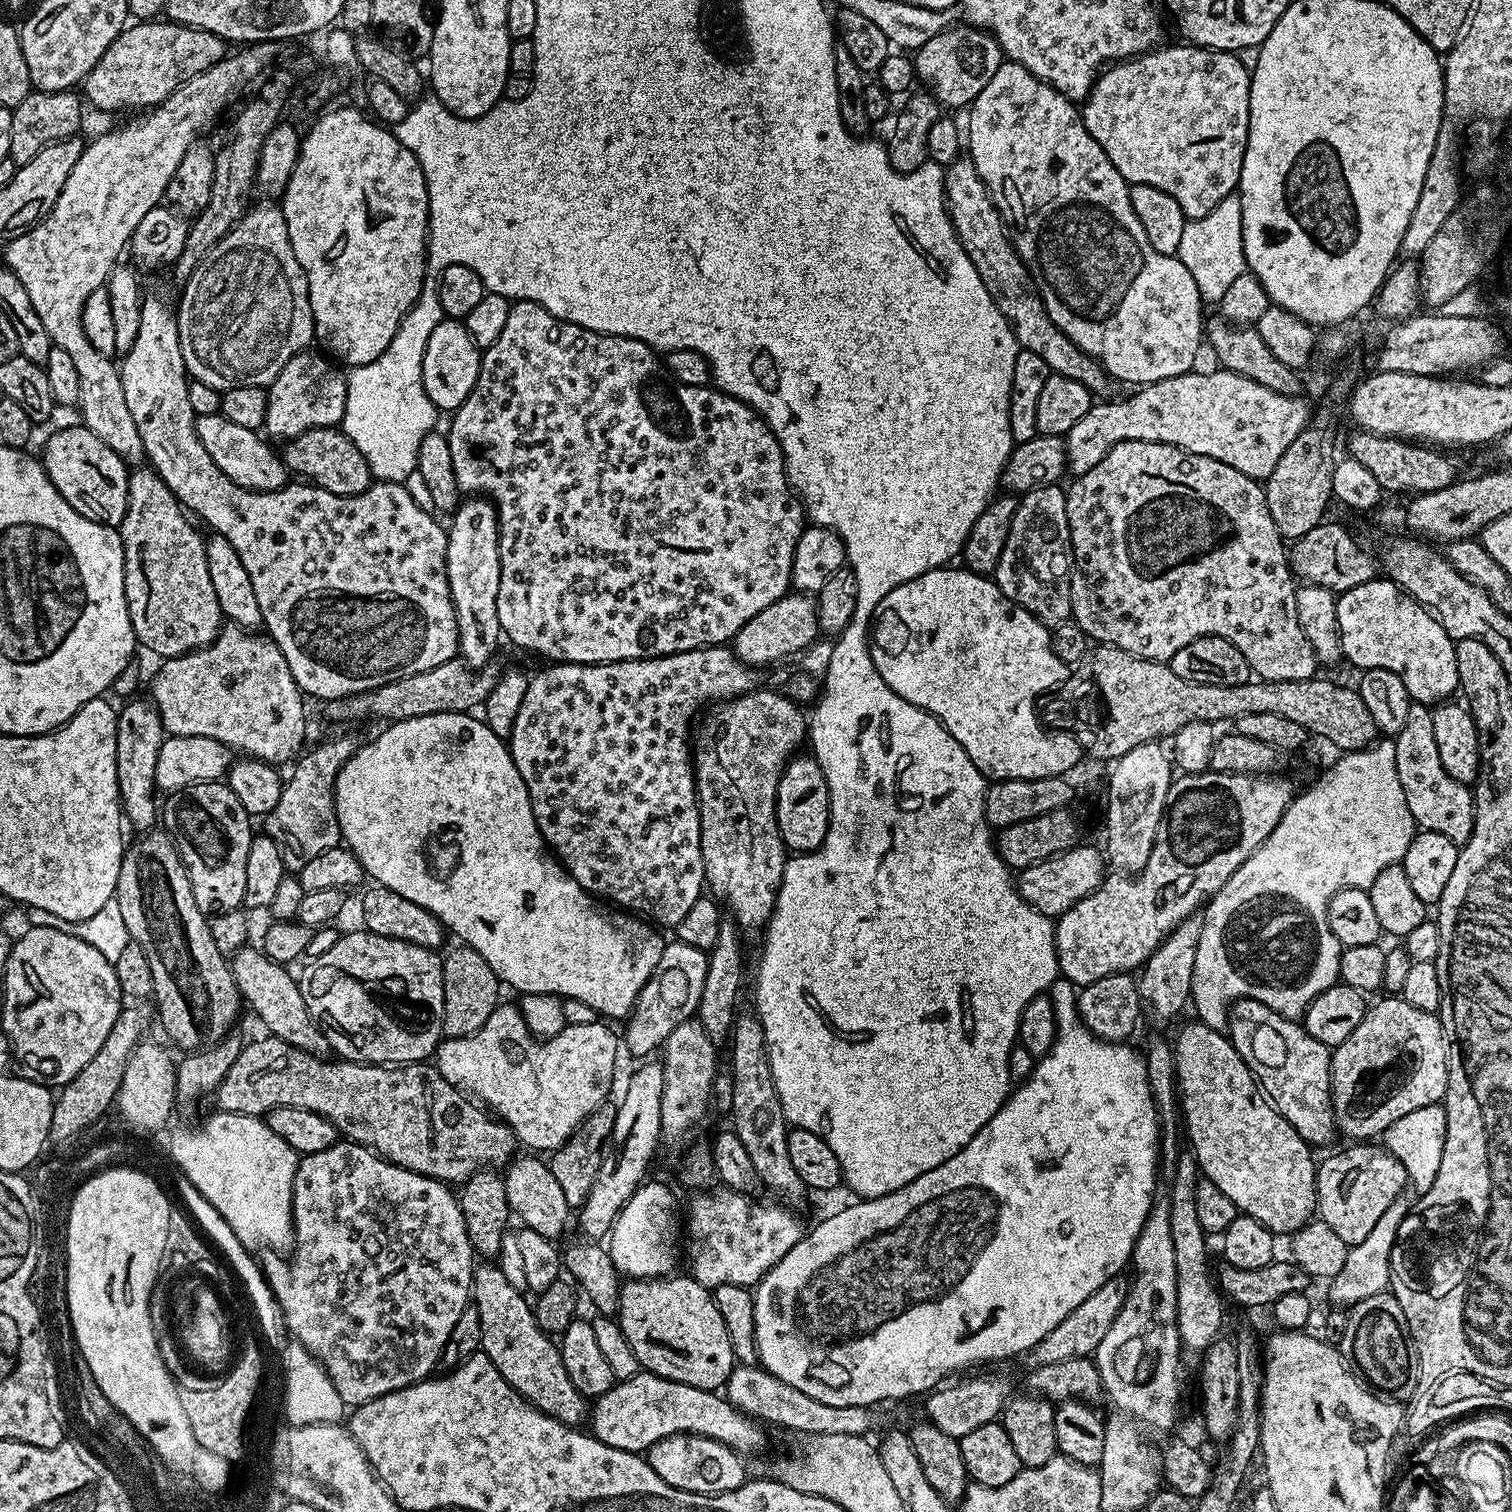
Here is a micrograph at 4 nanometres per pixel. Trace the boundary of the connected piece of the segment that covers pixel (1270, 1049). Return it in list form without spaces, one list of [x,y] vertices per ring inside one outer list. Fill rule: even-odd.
[[[1238,1000],[1232,1005],[1226,1032],[1272,1107],[1291,1122],[1302,1139],[1308,1141],[1309,1145],[1317,1146],[1328,1144],[1338,1136],[1332,1105],[1332,1052],[1327,1044],[1318,1042],[1318,1038],[1310,1035],[1303,1023],[1278,1014],[1257,1000]]]

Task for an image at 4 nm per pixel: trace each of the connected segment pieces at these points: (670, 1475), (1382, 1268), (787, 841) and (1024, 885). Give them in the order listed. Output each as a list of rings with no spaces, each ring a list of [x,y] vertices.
[[[683,1432],[662,1438],[654,1442],[646,1453],[648,1465],[662,1478],[662,1482],[670,1482],[678,1490],[690,1490],[694,1494],[722,1494],[733,1492],[742,1486],[746,1479],[741,1453],[730,1446],[718,1442],[714,1438],[706,1438],[698,1434]]]
[[[1404,1198],[1395,1200],[1386,1210],[1386,1214],[1382,1214],[1382,1218],[1378,1218],[1378,1222],[1374,1222],[1374,1230],[1370,1230],[1370,1234],[1366,1234],[1366,1238],[1362,1242],[1349,1247],[1342,1270],[1338,1270],[1338,1274],[1331,1277],[1329,1283],[1332,1285],[1328,1288],[1328,1296],[1336,1303],[1333,1305],[1351,1306],[1379,1292],[1389,1291],[1392,1282],[1390,1254],[1396,1241],[1396,1231],[1410,1211],[1410,1205],[1406,1200]]]
[[[797,755],[784,765],[776,787],[776,821],[785,849],[803,854],[821,848],[828,833],[828,814],[828,783],[820,763],[811,755]]]
[[[1077,843],[1075,848],[1067,848],[1056,856],[1046,858],[1028,868],[1019,869],[1015,886],[1020,891],[1022,899],[1030,906],[1034,906],[1034,910],[1038,910],[1046,917],[1058,918],[1063,912],[1070,910],[1070,906],[1082,902],[1082,898],[1091,894],[1104,880],[1105,853],[1099,847],[1091,848],[1084,843]]]

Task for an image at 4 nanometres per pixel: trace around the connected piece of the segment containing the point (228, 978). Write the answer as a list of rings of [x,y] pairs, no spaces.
[[[153,830],[141,835],[136,845],[124,853],[124,861],[116,883],[116,900],[122,910],[122,919],[131,939],[146,950],[150,958],[150,970],[154,974],[154,1008],[158,1013],[158,1024],[168,1031],[168,1036],[183,1050],[199,1050],[217,1044],[233,1031],[232,1023],[242,1009],[242,997],[232,977],[229,961],[214,946],[210,938],[209,917],[198,910],[194,902],[194,890],[186,866],[180,860],[176,843],[164,830]]]

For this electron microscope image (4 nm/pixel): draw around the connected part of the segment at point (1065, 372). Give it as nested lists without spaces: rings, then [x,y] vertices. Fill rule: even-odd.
[[[971,159],[957,160],[951,165],[950,172],[952,177],[949,180],[947,177],[946,184],[947,187],[948,184],[952,187],[957,210],[964,212],[967,208],[973,208],[976,211],[973,216],[964,212],[960,217],[955,217],[956,236],[966,250],[970,262],[974,262],[974,270],[978,270],[978,278],[982,278],[988,296],[994,298],[996,310],[1008,319],[1017,345],[1023,351],[1038,354],[1038,358],[1042,358],[1042,362],[1046,362],[1048,369],[1055,375],[1074,378],[1074,382],[1082,382],[1082,386],[1086,386],[1089,392],[1099,394],[1110,384],[1109,377],[1101,368],[1099,360],[1092,359],[1081,348],[1074,346],[1070,338],[1066,338],[1066,334],[1062,334],[1062,330],[1058,330],[1058,326],[1050,322],[1044,303],[1040,301],[1040,294],[1028,274],[1028,267],[1021,262],[1020,255],[1006,231],[1005,221],[996,211]]]

